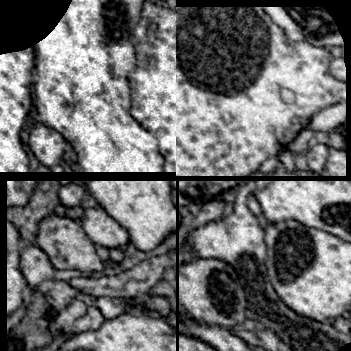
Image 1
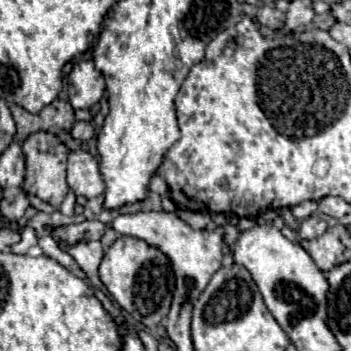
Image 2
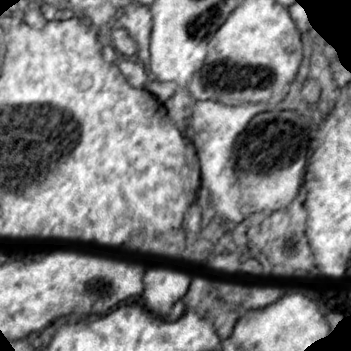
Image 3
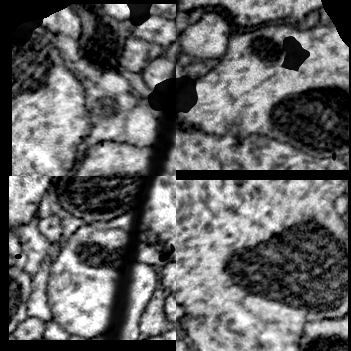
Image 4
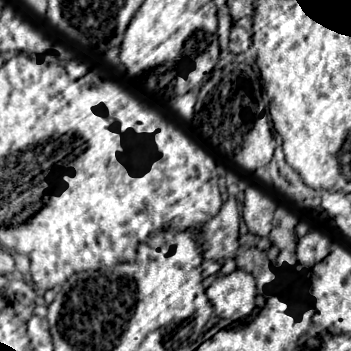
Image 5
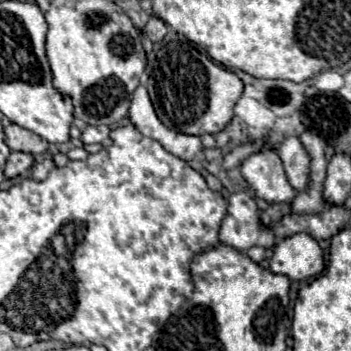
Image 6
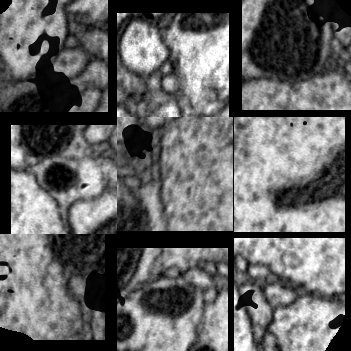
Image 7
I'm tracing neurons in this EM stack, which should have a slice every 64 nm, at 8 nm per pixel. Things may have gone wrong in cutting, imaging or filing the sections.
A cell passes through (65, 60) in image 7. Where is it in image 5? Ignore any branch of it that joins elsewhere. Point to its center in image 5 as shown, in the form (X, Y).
(314, 245)

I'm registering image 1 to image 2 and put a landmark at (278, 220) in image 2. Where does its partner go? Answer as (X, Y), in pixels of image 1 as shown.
(282, 165)

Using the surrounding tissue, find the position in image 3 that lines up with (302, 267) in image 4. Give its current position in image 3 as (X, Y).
(11, 146)

